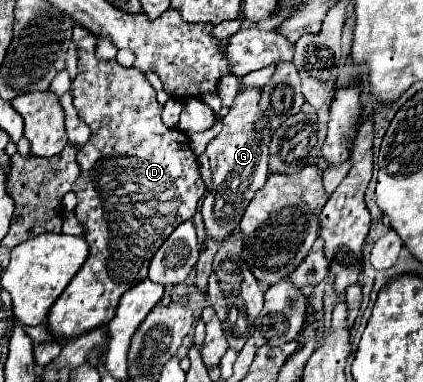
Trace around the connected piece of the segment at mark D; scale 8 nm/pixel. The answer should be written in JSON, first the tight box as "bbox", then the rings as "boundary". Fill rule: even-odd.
{"bbox":[47,23,207,339],"boundary":[[[77,23],[73,27],[73,43],[79,47],[79,75],[73,81],[71,91],[73,105],[79,117],[91,129],[89,141],[77,153],[77,165],[81,173],[73,183],[73,191],[79,201],[75,217],[85,229],[83,237],[89,243],[89,257],[49,311],[47,329],[51,335],[63,339],[73,339],[89,333],[101,325],[107,325],[115,317],[121,295],[147,279],[151,257],[183,221],[195,215],[197,203],[207,189],[199,173],[197,157],[189,149],[187,135],[183,131],[167,127],[161,121],[163,107],[157,103],[157,93],[149,85],[147,77],[139,69],[121,67],[115,59],[97,59],[97,37]]]}

